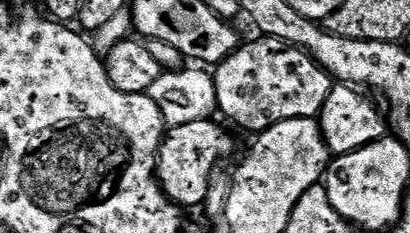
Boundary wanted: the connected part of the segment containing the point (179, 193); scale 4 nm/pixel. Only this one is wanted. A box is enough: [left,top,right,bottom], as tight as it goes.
[158,118,234,207]

